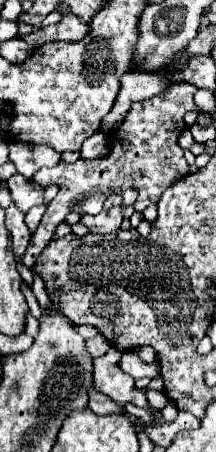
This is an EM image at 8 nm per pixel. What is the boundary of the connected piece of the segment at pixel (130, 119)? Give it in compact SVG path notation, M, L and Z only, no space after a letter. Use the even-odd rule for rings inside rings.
M181 81L181 83L173 83L169 89L165 89L163 93L159 93L153 99L139 101L139 103L131 105L131 111L123 119L121 127L111 135L111 141L109 141L111 153L107 157L101 157L97 161L77 159L75 163L59 161L57 165L39 169L35 173L35 177L33 177L35 183L41 183L41 185L55 183L55 185L59 185L59 193L57 193L55 201L47 205L47 213L43 215L43 219L41 219L37 231L33 233L31 243L29 243L29 247L23 255L23 263L27 267L31 267L37 261L39 253L51 241L55 227L61 221L65 221L65 217L69 215L71 201L79 199L81 195L97 193L97 191L107 193L107 189L135 187L135 189L139 189L139 197L133 203L133 207L135 207L135 211L145 211L145 207L159 201L163 191L177 177L189 173L189 165L183 157L183 149L179 147L177 139L179 139L181 131L185 129L183 115L191 109L197 109L197 105L193 103L193 93L195 91L197 91L195 85L189 85L189 83Z

